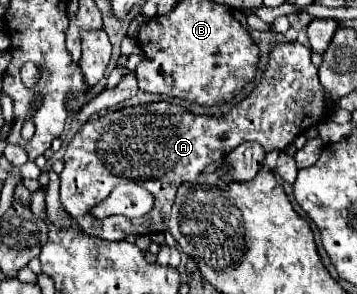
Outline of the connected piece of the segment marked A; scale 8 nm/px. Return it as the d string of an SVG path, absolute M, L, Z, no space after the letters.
M297 41L273 43L273 47L269 51L269 63L267 63L265 73L261 75L261 81L255 85L255 89L243 101L239 101L235 107L231 107L223 115L213 115L213 117L195 115L195 113L185 111L179 105L159 101L159 103L123 107L119 111L111 111L107 115L89 119L77 131L77 135L73 137L73 141L65 149L65 157L63 157L65 169L59 175L61 177L61 203L69 211L69 215L73 219L77 219L77 223L87 233L99 235L101 239L121 241L131 233L141 235L139 217L129 219L129 217L115 215L115 217L107 217L107 219L97 223L91 215L91 209L97 203L101 203L103 199L107 199L111 189L125 177L125 179L131 179L137 185L145 187L153 195L155 205L153 205L151 213L147 215L147 221L149 221L147 229L149 231L165 231L167 223L169 223L169 213L165 211L165 207L169 203L163 203L163 201L175 201L175 193L177 193L179 185L187 183L187 181L195 181L209 163L219 161L223 155L227 155L229 151L233 151L237 145L241 145L245 141L257 141L259 145L263 145L265 153L271 153L275 149L283 151L285 147L289 147L293 143L293 139L299 133L305 133L309 127L327 121L329 115L331 115L331 103L329 103L327 93L325 93L325 87L319 85L317 67L311 63L311 51Z

